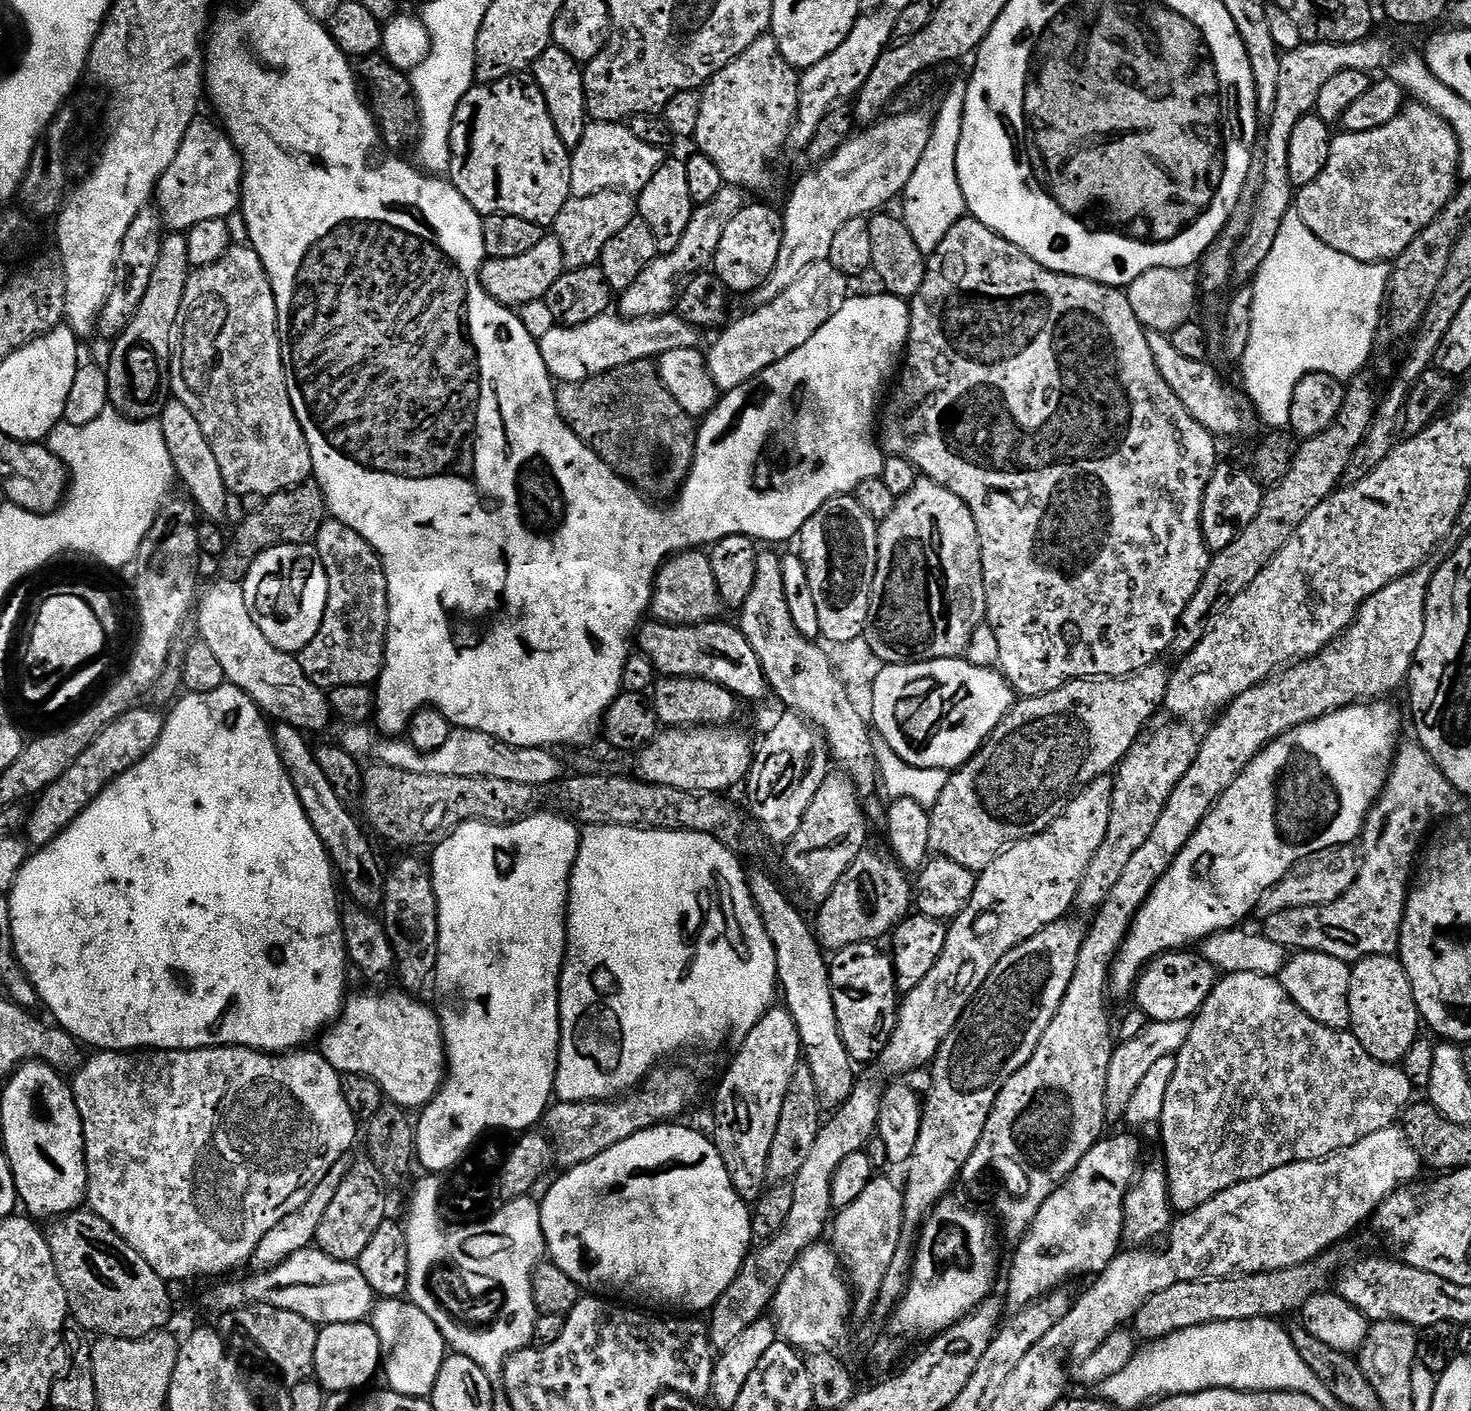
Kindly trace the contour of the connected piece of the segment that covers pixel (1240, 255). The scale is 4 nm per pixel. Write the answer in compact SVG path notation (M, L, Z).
M1349 39L1347 42L1338 44L1302 43L1300 48L1285 51L1281 55L1276 110L1271 117L1272 125L1268 128L1264 146L1264 184L1258 204L1254 206L1248 231L1240 241L1240 247L1236 249L1234 257L1234 270L1239 277L1241 275L1248 280L1255 275L1270 254L1286 214L1292 210L1294 189L1289 174L1289 146L1290 134L1294 134L1294 126L1298 126L1300 119L1315 109L1318 93L1322 91L1322 86L1326 86L1326 82L1330 82L1330 78L1334 78L1334 74L1342 74L1342 70L1362 70L1369 74L1376 74L1380 67L1380 71L1385 67L1384 44L1376 39Z

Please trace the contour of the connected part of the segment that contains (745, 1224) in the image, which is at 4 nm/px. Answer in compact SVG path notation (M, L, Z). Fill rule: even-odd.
M669 1122L659 1124L657 1128L647 1128L638 1134L634 1134L630 1138L626 1138L626 1142L618 1142L618 1146L610 1146L610 1150L606 1150L602 1154L598 1154L594 1158L577 1162L567 1169L568 1173L565 1176L560 1176L548 1188L548 1193L545 1194L544 1200L539 1201L540 1206L540 1221L542 1222L542 1234L544 1235L544 1247L547 1255L550 1257L551 1263L556 1264L562 1270L562 1274L566 1274L570 1279L579 1286L581 1290L588 1294L599 1294L604 1298L620 1298L616 1296L629 1296L631 1303L636 1306L643 1306L648 1310L660 1310L656 1308L673 1308L673 1313L676 1314L704 1314L707 1313L716 1303L718 1298L722 1298L722 1294L726 1290L726 1286L730 1286L730 1282L734 1282L734 1278L738 1274L738 1270L742 1266L742 1262L749 1256L750 1249L753 1247L752 1239L752 1214L749 1205L745 1200L737 1194L734 1186L730 1182L730 1174L726 1174L726 1166L722 1162L722 1158L718 1154L715 1143L711 1139L708 1140L700 1132L695 1132L692 1128L687 1128L686 1125L680 1124L684 1122Z

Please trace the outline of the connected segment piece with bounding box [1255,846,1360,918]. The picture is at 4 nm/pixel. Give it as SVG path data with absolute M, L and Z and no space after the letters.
M1352 846L1327 848L1298 861L1274 887L1262 894L1259 904L1256 905L1255 915L1263 918L1287 908L1317 908L1319 904L1329 904L1342 898L1342 894L1350 890L1360 873L1360 860L1354 849Z

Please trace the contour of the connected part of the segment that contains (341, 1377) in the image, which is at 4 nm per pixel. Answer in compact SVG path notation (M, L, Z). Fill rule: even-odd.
M368 1322L326 1324L318 1331L318 1344L314 1346L315 1379L320 1381L325 1393L355 1393L355 1388L364 1388L382 1368L378 1334Z

